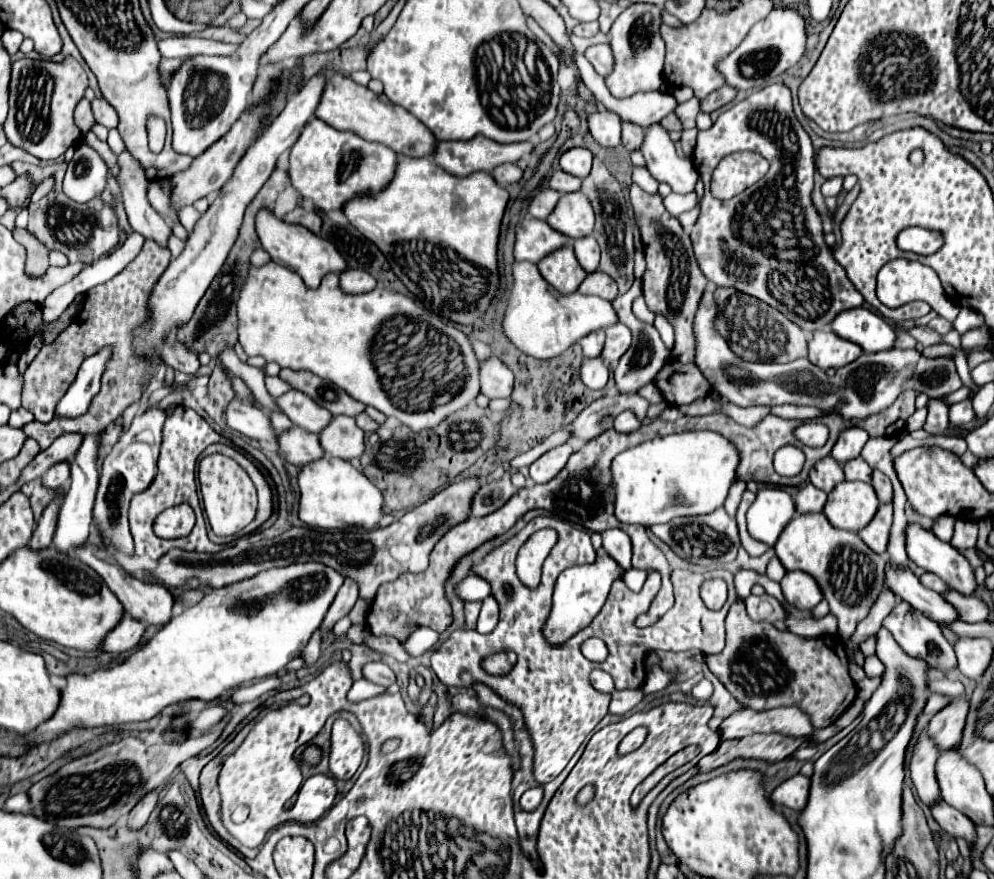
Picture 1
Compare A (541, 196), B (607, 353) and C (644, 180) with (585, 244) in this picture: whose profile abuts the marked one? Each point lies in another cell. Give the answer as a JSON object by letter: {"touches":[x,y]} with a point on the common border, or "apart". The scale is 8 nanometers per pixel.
{"A":"apart","B":"apart","C":"apart"}

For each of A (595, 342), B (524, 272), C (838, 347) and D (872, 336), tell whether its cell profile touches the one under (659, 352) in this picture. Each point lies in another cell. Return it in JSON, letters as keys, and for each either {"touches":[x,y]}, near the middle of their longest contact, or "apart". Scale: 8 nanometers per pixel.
{"A":"apart","B":{"touches":[616,311]},"C":"apart","D":"apart"}

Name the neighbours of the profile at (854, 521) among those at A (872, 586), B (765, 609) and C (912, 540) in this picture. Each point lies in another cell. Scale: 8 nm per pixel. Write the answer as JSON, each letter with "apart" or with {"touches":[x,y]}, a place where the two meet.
{"A":{"touches":[836,526]},"B":"apart","C":"apart"}

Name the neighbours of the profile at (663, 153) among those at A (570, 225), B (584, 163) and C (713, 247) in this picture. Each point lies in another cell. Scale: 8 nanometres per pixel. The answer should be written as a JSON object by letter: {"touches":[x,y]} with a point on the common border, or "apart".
{"A":"apart","B":"apart","C":{"touches":[694,166]}}

